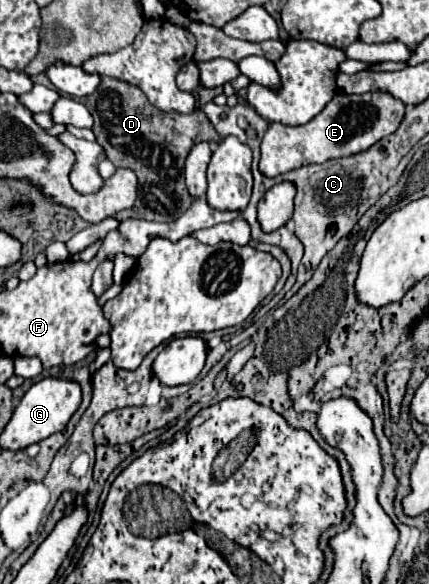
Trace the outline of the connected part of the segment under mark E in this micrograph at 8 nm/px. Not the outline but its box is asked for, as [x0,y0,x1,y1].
[259,91,405,177]

